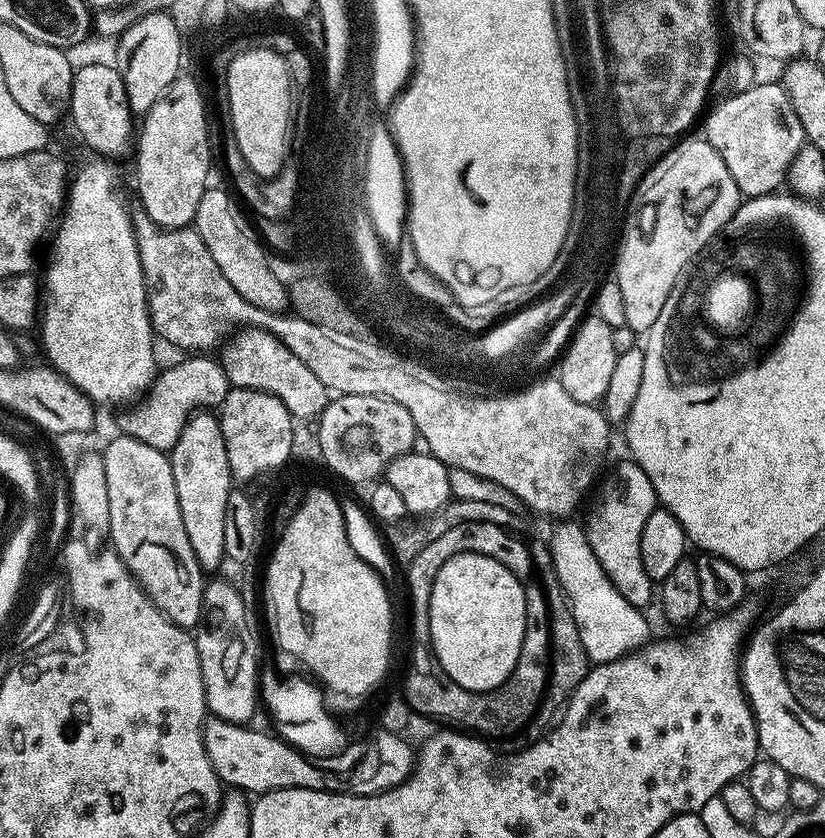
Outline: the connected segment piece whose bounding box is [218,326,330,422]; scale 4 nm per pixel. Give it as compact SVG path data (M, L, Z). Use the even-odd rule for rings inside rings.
M244 326L236 334L237 336L228 345L225 343L219 349L221 352L218 352L220 365L226 370L229 385L274 394L283 400L286 410L297 421L308 422L319 417L328 404L330 393L326 386L322 386L322 382L318 382L317 376L300 359L294 358L291 350L272 332Z

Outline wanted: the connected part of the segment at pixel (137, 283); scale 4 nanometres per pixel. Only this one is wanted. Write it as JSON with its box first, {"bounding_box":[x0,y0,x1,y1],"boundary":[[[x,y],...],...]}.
{"bounding_box":[38,158,158,406],"boundary":[[[92,158],[77,172],[75,169],[62,217],[54,230],[56,238],[44,280],[42,276],[46,303],[38,320],[40,340],[48,355],[47,363],[61,372],[74,387],[81,388],[97,406],[122,404],[134,396],[143,397],[158,375],[158,340],[152,330],[152,315],[148,312],[150,289],[144,283],[144,267],[138,254],[136,232],[132,229],[133,213],[128,212],[124,205],[120,176],[112,164],[115,163],[108,158]]]}

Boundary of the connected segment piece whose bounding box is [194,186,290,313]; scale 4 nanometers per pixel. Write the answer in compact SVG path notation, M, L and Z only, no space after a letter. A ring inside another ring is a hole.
M205 187L194 221L196 233L200 235L202 242L206 242L206 250L210 250L210 258L218 262L218 270L226 274L226 282L230 282L230 286L234 286L234 290L238 290L238 294L242 294L246 302L267 312L283 313L289 307L290 292L286 284L272 273L272 268L268 265L269 253L253 221L244 217L245 209L231 191L223 192L220 188L212 187Z

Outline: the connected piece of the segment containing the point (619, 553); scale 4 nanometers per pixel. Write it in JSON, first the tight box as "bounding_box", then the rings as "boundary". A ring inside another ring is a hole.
{"bounding_box":[586,458,658,610],"boundary":[[[625,458],[606,476],[603,477],[604,485],[603,480],[599,485],[600,497],[586,523],[590,550],[594,550],[594,558],[598,558],[618,594],[622,594],[630,606],[643,610],[654,595],[654,581],[642,566],[642,529],[646,527],[646,518],[650,518],[658,506],[656,491],[650,478],[646,478],[646,470],[631,458]]]}

